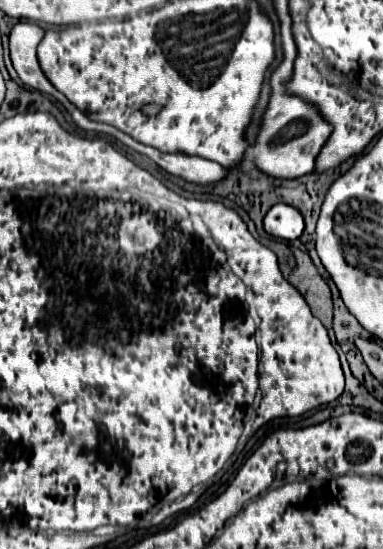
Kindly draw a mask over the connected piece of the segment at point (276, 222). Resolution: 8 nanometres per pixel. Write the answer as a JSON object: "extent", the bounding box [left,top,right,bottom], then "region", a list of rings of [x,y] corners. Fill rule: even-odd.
{"extent":[264,204,304,240],"region":[[[274,204],[264,216],[264,230],[276,238],[296,240],[304,232],[304,220],[296,208],[288,204]]]}

